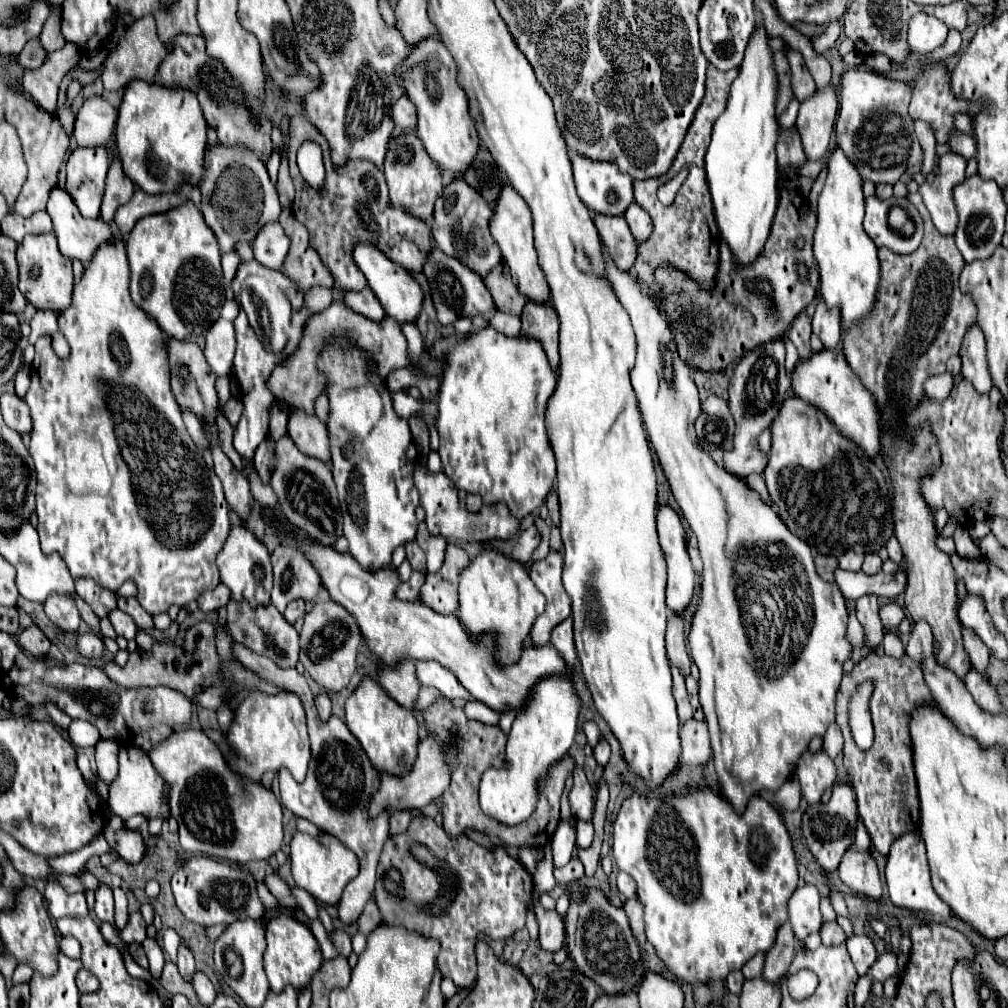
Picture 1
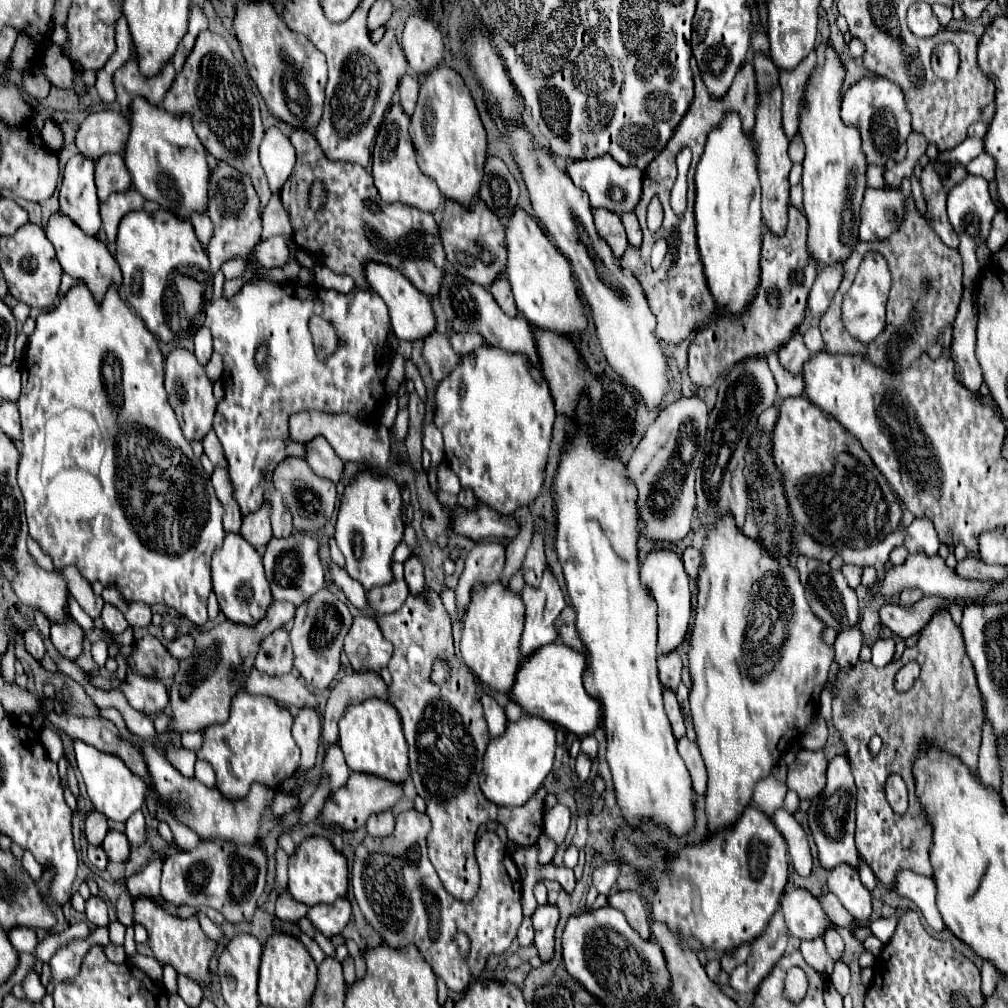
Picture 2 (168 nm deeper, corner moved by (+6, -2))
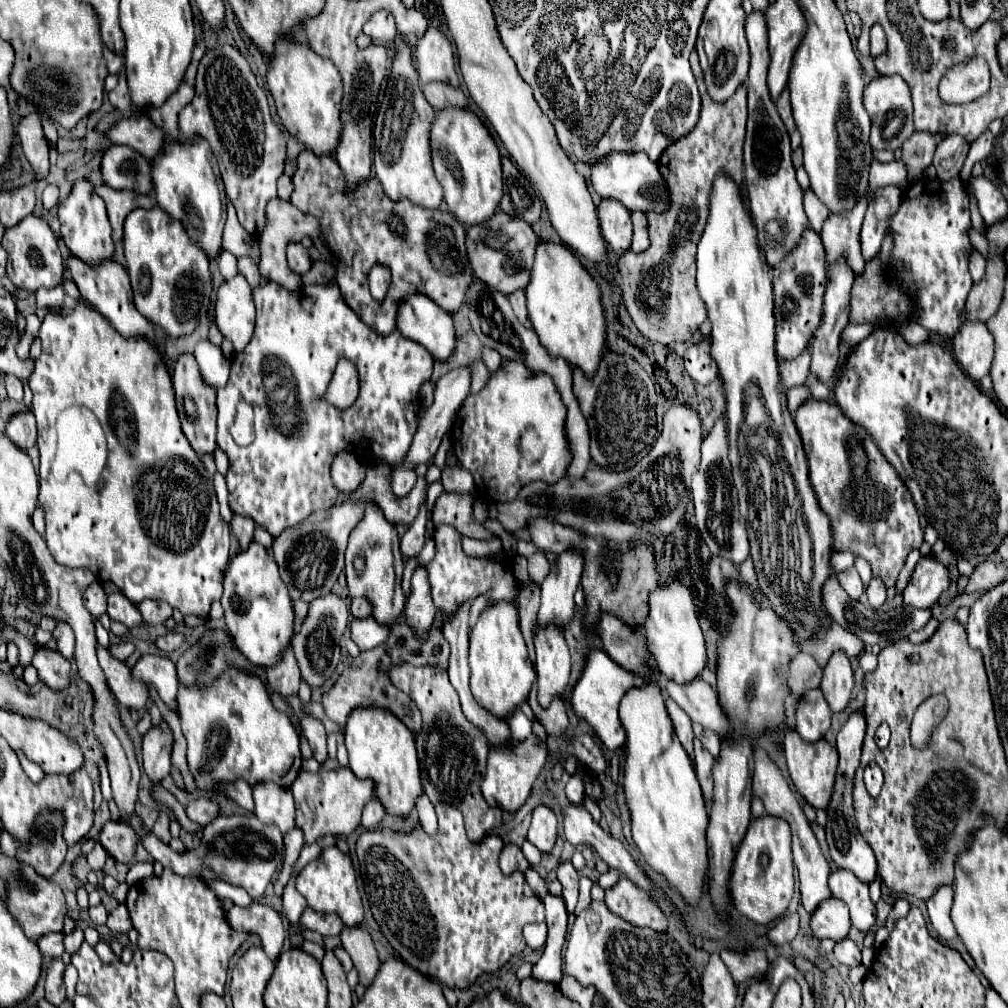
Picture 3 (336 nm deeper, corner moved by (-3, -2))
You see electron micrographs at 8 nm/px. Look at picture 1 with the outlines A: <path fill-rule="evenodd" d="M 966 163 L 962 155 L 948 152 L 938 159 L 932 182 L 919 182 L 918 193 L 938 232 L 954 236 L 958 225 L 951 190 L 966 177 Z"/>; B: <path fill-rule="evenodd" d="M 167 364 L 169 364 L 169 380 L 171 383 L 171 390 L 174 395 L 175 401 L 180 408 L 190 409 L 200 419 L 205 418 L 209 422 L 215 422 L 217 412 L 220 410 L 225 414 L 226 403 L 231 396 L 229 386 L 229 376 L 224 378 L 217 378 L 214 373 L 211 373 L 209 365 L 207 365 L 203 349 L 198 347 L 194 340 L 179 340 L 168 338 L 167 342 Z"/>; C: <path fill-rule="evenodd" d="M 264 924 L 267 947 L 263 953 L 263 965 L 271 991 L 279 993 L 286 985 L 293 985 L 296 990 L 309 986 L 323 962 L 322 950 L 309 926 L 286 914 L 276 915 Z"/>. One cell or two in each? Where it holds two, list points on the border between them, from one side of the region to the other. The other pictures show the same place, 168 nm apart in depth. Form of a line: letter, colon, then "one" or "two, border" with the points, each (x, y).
A: one
B: two, border (217, 378), (215, 390), (219, 409)
C: one

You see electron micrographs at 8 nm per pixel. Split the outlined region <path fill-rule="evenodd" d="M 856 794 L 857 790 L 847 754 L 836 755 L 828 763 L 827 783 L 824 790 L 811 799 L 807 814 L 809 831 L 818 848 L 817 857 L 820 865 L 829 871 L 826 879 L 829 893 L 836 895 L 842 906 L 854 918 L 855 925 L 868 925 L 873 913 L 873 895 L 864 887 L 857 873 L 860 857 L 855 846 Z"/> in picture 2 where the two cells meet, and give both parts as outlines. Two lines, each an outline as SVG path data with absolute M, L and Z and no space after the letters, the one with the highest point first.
M847 754L836 755L830 759L827 766L827 783L824 790L818 796L811 799L810 808L808 808L809 831L812 833L816 847L818 848L817 857L820 865L824 869L832 870L838 865L849 865L853 870L858 870L860 857L855 846L855 807L857 790L855 787L854 777L851 772L850 762Z
M842 864L829 870L827 876L826 886L829 893L836 895L842 906L854 918L855 925L868 925L873 913L873 895L862 884L857 870Z

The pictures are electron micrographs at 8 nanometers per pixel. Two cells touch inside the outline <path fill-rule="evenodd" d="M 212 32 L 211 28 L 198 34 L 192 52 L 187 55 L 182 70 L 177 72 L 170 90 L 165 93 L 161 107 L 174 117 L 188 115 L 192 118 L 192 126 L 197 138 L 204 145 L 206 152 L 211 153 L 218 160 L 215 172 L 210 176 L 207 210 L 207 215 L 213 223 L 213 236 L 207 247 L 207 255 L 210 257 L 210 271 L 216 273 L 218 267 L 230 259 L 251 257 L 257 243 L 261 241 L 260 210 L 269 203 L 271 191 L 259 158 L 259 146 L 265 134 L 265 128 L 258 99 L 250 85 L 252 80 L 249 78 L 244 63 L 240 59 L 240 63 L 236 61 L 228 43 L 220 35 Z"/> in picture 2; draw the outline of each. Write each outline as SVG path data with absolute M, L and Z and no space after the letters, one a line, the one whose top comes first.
M211 28L198 34L192 52L187 55L182 70L177 72L170 90L165 93L161 107L174 117L188 115L192 118L193 130L206 152L249 178L263 208L269 203L271 191L259 158L265 128L258 99L244 63L240 59L238 63L228 43L212 32Z
M218 162L210 176L208 186L207 215L213 223L213 236L207 247L211 273L218 272L223 263L237 257L251 257L261 236L261 205L257 193L244 174L229 167L226 162Z

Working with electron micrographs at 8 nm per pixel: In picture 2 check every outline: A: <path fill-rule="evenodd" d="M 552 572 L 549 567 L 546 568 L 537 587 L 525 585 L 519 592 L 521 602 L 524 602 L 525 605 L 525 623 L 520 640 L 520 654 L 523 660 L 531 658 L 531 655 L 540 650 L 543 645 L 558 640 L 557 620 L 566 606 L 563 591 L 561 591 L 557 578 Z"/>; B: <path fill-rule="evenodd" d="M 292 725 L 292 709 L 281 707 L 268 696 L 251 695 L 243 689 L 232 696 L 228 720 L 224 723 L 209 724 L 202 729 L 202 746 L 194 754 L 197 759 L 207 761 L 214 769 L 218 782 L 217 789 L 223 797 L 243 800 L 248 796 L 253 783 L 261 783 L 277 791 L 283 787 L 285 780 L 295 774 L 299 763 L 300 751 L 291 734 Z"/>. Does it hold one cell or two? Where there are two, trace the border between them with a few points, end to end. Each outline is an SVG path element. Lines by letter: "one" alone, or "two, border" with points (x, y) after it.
A: one
B: one

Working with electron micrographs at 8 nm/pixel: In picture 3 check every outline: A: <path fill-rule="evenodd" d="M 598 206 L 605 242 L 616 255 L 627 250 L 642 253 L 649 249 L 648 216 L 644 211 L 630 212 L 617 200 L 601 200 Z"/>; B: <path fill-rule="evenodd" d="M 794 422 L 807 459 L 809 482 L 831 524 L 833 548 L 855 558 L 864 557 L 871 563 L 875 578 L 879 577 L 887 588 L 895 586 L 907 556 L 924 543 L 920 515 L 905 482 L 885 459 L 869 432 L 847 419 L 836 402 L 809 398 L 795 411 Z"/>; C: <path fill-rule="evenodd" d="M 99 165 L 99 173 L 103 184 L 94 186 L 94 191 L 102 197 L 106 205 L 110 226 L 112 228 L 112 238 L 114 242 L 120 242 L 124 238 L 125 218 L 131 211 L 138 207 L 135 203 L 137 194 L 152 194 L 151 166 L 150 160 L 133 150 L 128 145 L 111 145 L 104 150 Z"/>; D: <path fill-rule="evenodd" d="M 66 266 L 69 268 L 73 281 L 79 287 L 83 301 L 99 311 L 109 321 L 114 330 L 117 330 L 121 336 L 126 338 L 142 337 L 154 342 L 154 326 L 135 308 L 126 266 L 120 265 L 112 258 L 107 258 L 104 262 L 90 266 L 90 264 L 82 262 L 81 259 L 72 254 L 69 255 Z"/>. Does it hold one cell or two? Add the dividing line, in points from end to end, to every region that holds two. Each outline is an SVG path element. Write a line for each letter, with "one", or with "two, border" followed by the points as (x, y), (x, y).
A: two, border (631, 212), (632, 237), (630, 249)
B: one
C: two, border (103, 184), (117, 189), (127, 188), (136, 194)
D: one

